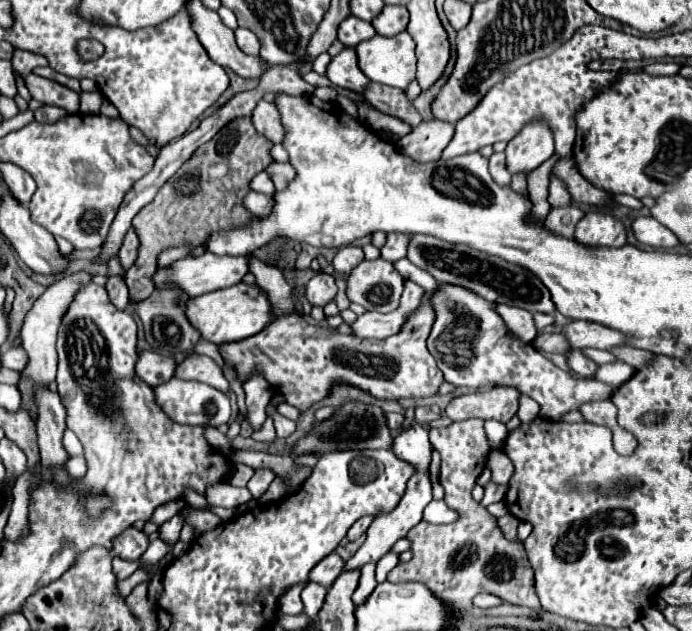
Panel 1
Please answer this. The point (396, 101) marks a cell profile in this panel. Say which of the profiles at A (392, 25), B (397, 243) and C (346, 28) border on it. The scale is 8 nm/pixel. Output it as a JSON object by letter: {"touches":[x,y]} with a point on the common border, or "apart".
{"A":"apart","B":"apart","C":"apart"}

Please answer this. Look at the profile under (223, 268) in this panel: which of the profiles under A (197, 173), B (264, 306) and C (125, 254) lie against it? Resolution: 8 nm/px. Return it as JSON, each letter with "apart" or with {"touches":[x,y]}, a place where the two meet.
{"A":{"touches":[152,278]},"B":{"touches":[216,289]},"C":"apart"}

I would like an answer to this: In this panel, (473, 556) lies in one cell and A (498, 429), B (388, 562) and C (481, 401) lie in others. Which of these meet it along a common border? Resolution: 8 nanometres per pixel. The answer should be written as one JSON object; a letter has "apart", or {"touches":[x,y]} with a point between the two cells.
{"A":{"touches":[486,436]},"B":{"touches":[390,570]},"C":{"touches":[468,418]}}

